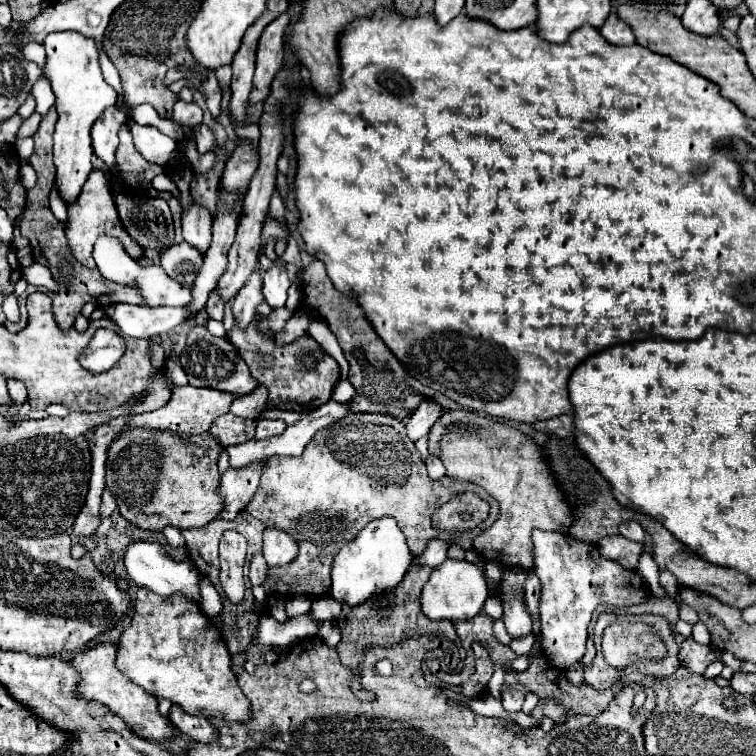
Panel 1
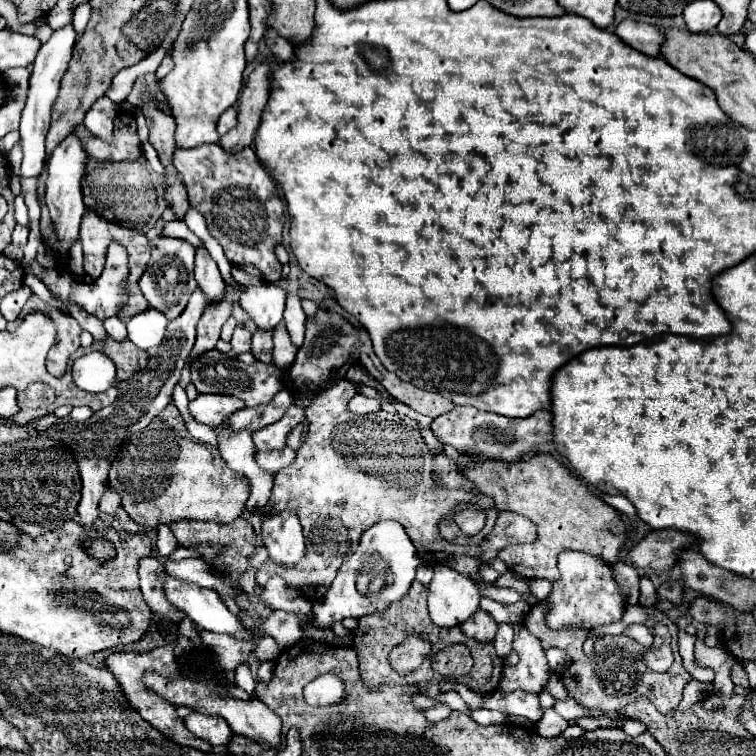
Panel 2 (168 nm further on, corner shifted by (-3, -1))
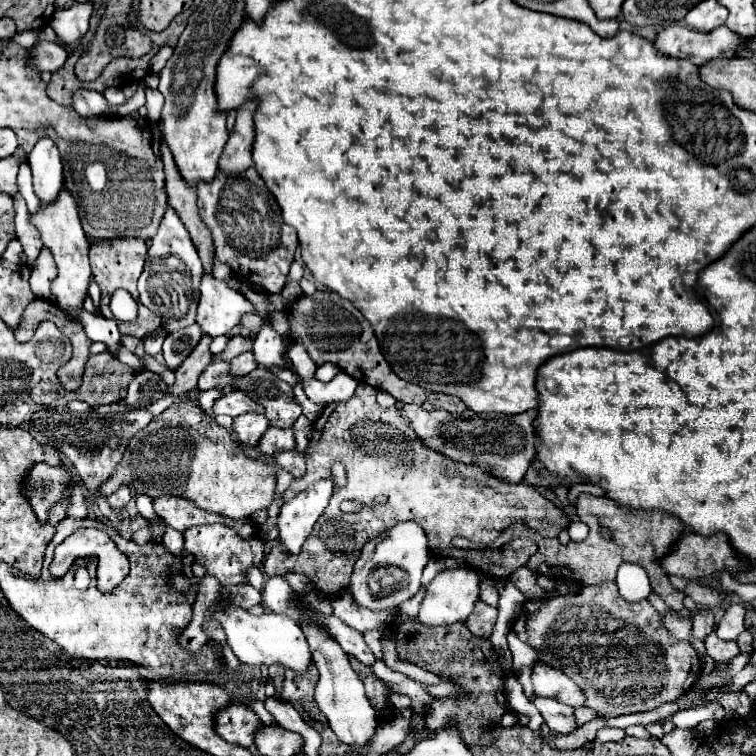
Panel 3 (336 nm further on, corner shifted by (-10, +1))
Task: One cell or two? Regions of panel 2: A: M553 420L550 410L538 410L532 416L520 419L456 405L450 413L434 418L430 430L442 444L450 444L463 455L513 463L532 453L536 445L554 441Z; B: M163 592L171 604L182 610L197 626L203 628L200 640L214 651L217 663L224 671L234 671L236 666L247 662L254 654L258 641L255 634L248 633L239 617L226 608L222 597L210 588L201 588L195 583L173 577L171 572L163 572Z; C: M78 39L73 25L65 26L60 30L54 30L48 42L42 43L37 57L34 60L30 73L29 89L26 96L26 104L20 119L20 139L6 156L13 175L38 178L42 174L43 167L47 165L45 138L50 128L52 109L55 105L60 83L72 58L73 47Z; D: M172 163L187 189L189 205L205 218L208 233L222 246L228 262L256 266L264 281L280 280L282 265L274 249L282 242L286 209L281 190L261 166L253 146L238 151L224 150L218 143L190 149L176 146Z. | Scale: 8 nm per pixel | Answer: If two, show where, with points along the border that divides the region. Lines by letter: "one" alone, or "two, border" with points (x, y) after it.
A: one
B: two, border (203, 630), (224, 632), (237, 638), (255, 638)
C: two, border (21, 140), (22, 155), (19, 164), (19, 175)
D: one

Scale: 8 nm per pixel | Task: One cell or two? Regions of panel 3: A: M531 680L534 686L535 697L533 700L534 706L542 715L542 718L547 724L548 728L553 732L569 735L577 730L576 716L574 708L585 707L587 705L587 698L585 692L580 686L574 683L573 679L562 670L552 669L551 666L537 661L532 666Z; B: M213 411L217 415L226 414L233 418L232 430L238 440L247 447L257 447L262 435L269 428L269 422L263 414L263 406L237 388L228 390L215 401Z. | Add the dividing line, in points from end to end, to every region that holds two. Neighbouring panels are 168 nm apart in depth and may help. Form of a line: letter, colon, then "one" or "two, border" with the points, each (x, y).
A: two, border (535, 697), (549, 697), (574, 707)
B: two, border (262, 413), (250, 411), (241, 413), (233, 418)

